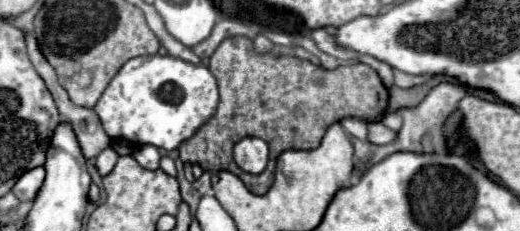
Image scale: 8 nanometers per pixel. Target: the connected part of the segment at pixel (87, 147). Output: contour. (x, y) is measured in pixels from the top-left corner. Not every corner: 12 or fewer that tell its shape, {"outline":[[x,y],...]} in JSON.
{"outline":[[35,36],[27,54],[45,80],[63,120],[73,124],[85,158],[109,148],[111,138],[91,108],[75,106],[43,58]]}

